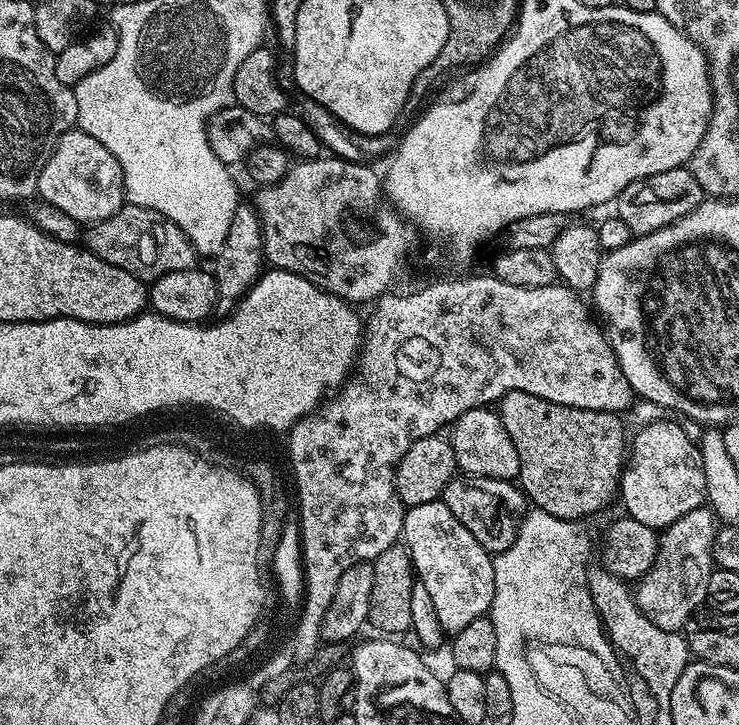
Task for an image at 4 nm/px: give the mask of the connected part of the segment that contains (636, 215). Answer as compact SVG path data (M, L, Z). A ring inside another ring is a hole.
M685 166L662 170L662 174L630 182L630 186L623 188L616 196L614 212L622 218L622 222L626 222L626 226L630 226L636 236L645 236L690 214L699 204L704 203L705 199L702 186L698 186L698 178L694 178L691 167Z

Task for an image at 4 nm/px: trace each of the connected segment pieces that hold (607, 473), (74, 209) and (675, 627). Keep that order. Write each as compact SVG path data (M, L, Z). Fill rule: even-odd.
M507 392L498 401L498 411L506 434L510 434L510 442L514 442L514 450L518 450L519 487L535 507L559 520L580 522L585 519L583 516L592 516L617 499L620 477L626 467L624 424L617 413L551 404L525 392Z
M79 130L62 134L46 166L42 166L36 191L39 199L50 202L50 206L58 206L62 214L70 214L70 218L82 226L110 218L125 203L124 175L118 158L114 158L102 142Z
M711 507L695 508L668 528L659 533L660 553L656 555L654 566L645 576L641 576L634 588L636 604L658 626L667 632L680 632L684 625L701 611L706 598L706 582L710 582L710 576L704 576L704 560L714 560L713 552L718 543L716 537L718 521L716 513Z

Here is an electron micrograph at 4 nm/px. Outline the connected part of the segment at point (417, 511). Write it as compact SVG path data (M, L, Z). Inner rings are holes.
M443 499L434 502L422 502L422 506L408 508L404 514L404 531L402 543L408 549L408 556L412 560L412 571L415 579L430 593L434 602L434 610L438 613L438 622L444 627L445 633L455 634L462 630L474 618L489 615L496 583L494 582L494 566L492 556L480 545L478 538L450 514L450 506L446 506Z

